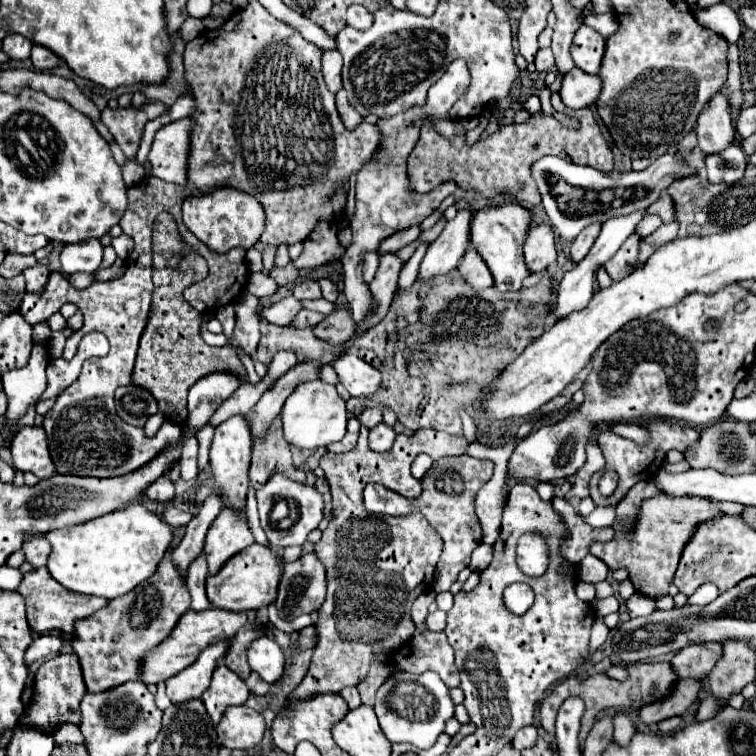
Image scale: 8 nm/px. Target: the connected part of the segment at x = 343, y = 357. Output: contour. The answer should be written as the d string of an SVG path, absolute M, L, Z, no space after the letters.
M340 354L334 362L332 362L340 384L350 392L350 396L354 398L362 398L362 396L370 396L378 390L380 386L380 372L378 368L362 362L362 358L358 358L356 354Z

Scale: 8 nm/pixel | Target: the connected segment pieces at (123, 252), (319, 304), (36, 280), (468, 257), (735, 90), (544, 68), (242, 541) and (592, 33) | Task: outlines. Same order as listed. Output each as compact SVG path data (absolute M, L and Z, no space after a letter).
M122 234L122 236L118 236L118 238L114 238L114 240L112 240L112 246L114 246L114 250L116 250L118 258L122 258L122 260L124 260L124 258L130 254L130 250L132 250L134 242L130 240L130 236Z
M320 298L320 300L310 300L310 302L302 302L302 304L304 304L304 308L318 310L318 312L322 312L322 314L326 314L326 316L336 310L336 302L330 302L330 300L324 300L324 298Z
M36 264L22 274L26 278L26 292L40 292L46 288L46 282L50 280L50 270L44 264Z
M468 248L458 264L458 272L464 278L466 284L470 284L476 292L488 290L494 286L494 280L490 278L490 270L486 270L486 264L482 258L478 258L478 252L474 248Z
M730 44L730 74L728 74L728 90L730 90L730 104L732 104L732 116L736 118L738 108L742 104L742 80L740 80L740 66L738 66L738 48L736 44Z
M540 48L536 54L536 72L550 72L554 68L554 56L550 48Z
M224 506L224 510L218 514L218 518L212 522L206 534L204 554L208 560L210 574L216 574L230 556L238 554L252 542L254 542L254 534L248 526L246 514Z
M582 24L576 32L572 48L570 48L576 66L588 74L598 74L600 60L604 54L604 44L606 44L606 40L594 28Z

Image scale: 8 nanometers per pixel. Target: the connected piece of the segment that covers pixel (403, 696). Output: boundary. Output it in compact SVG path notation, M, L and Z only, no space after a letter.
M394 672L376 692L374 704L380 728L390 742L410 742L418 748L430 748L438 734L444 732L444 722L454 716L454 702L448 696L446 684L434 672L412 674Z

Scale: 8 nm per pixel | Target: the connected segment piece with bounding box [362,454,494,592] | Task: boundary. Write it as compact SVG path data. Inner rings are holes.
M468 454L444 456L438 458L432 464L432 470L422 478L422 494L418 498L400 496L382 484L368 484L362 494L364 508L368 512L392 514L392 516L420 512L438 530L438 534L444 540L444 552L436 565L436 572L439 573L435 573L434 590L446 592L456 582L462 568L470 564L472 550L482 542L482 526L476 516L474 500L478 490L492 478L492 472L494 472L492 460L472 458Z

